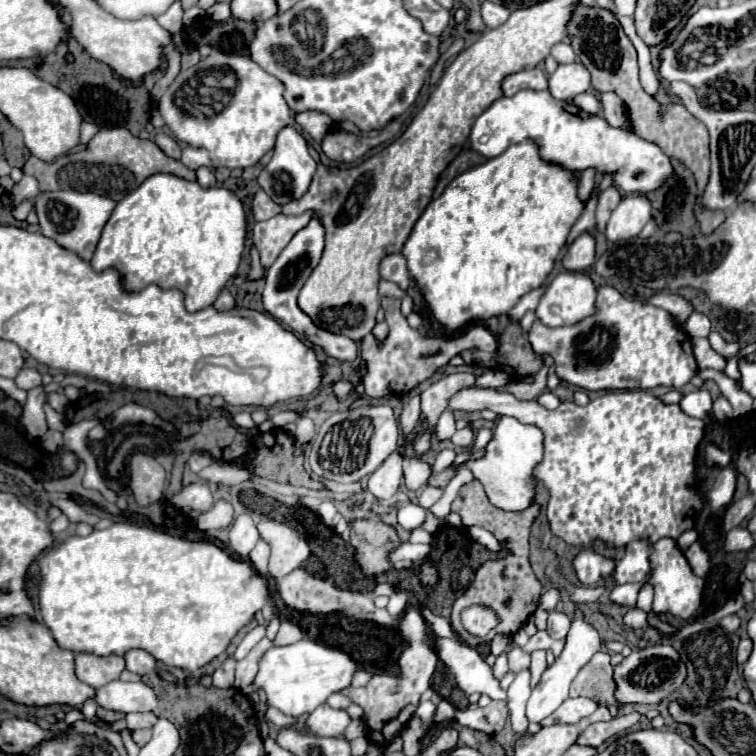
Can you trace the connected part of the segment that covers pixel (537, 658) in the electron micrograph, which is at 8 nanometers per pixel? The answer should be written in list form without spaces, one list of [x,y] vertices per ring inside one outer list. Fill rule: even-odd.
[[[539,649],[531,653],[531,687],[535,687],[543,675],[543,671],[547,669],[547,659],[545,659],[547,651]]]

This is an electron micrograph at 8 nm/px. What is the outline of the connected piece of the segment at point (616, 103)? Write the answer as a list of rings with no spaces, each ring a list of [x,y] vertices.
[[[601,93],[599,101],[603,105],[601,113],[607,119],[607,123],[611,123],[613,127],[621,127],[627,123],[627,107],[615,93]]]

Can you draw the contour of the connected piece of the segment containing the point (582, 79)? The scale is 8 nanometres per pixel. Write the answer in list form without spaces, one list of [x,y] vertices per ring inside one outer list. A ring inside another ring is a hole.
[[[581,63],[559,65],[549,77],[549,91],[555,99],[571,101],[575,95],[585,93],[591,87],[591,75]]]

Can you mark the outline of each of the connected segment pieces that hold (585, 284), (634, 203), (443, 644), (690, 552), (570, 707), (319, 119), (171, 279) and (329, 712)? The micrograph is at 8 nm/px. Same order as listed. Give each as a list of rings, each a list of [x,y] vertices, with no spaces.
[[[563,271],[547,283],[535,315],[547,327],[577,323],[595,311],[595,291],[597,285],[585,273]]]
[[[627,195],[613,211],[605,237],[607,241],[625,241],[637,237],[645,223],[651,219],[651,203],[645,195]]]
[[[433,635],[433,649],[439,661],[445,663],[447,671],[453,673],[463,693],[485,693],[491,699],[499,701],[507,699],[507,693],[499,687],[499,681],[493,677],[491,667],[479,657],[475,649],[459,639],[447,639],[437,635]]]
[[[696,542],[685,552],[685,557],[699,577],[705,577],[709,573],[711,554],[702,553],[702,549],[696,549]]]
[[[567,699],[561,703],[561,707],[557,711],[553,711],[547,719],[543,719],[541,725],[555,725],[555,723],[577,723],[583,717],[589,717],[595,711],[595,703],[591,703],[591,699]]]
[[[305,111],[303,115],[297,115],[295,121],[297,121],[297,123],[303,127],[303,131],[309,133],[311,139],[317,141],[317,143],[323,141],[323,137],[327,135],[327,131],[329,131],[331,125],[333,125],[333,119],[331,119],[331,117],[327,117],[327,115],[323,115],[323,113],[315,113],[315,111]]]
[[[157,173],[145,179],[133,193],[129,193],[115,205],[109,221],[103,227],[101,239],[91,259],[91,267],[95,271],[113,267],[121,275],[125,291],[141,291],[147,285],[157,285],[161,289],[179,289],[183,293],[185,309],[189,313],[195,313],[213,305],[219,291],[235,275],[245,245],[245,233],[247,223],[243,205],[233,193],[221,187],[203,189],[199,183],[191,183],[175,175]]]
[[[319,705],[307,717],[307,731],[319,737],[341,737],[343,729],[349,725],[349,715],[341,709],[331,709],[329,705]]]

